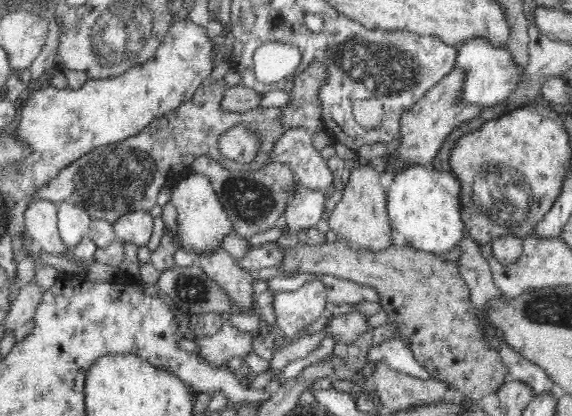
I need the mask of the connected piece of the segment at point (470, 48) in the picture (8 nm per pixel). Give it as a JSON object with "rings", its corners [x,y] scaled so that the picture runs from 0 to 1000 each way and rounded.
{"rings":[[[844,89],[816,94],[806,111],[799,113],[799,149],[795,163],[815,166],[815,200],[809,228],[816,245],[830,245],[848,260],[869,257],[885,238],[893,236],[899,219],[913,202],[918,183],[916,161],[897,147],[897,135],[888,118],[858,108],[855,94]]]}

